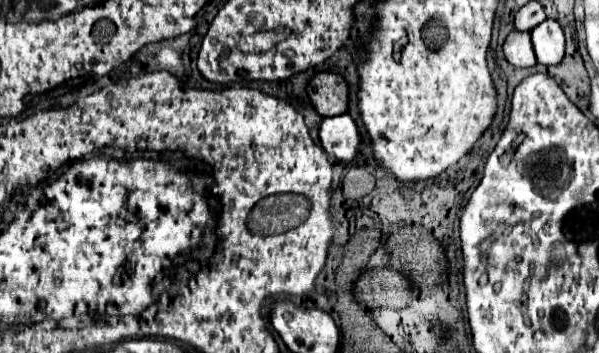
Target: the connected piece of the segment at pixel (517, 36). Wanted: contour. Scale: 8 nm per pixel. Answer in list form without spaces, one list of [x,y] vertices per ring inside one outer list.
[[[510,32],[504,42],[504,56],[516,68],[530,68],[536,64],[528,32]]]

